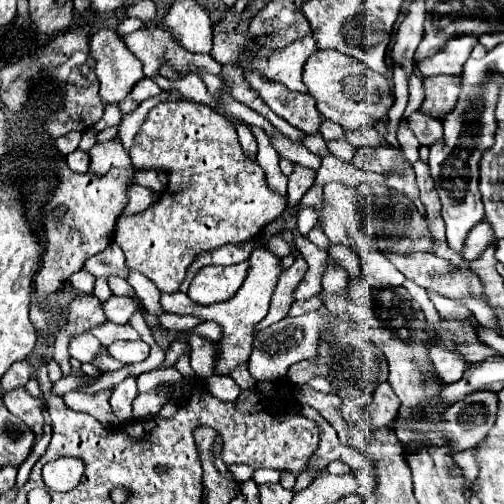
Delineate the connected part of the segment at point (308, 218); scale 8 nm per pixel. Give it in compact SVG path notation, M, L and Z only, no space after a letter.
M308 206L308 208L300 210L300 214L298 214L298 230L300 230L300 234L306 236L306 232L310 232L316 224L318 224L318 210L316 208Z

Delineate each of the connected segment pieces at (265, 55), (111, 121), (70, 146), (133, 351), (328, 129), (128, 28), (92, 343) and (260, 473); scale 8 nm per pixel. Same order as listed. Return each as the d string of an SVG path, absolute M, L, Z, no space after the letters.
M304 36L280 50L270 50L256 44L254 38L244 38L236 64L242 66L244 74L258 72L270 82L284 84L294 92L306 92L302 82L302 66L304 60L308 60L308 56L316 50L316 40L312 36Z
M110 104L106 110L104 110L104 116L100 118L100 122L94 126L96 130L104 130L108 126L116 126L120 122L120 110L118 110L118 104Z
M68 132L68 134L64 134L64 136L60 136L56 140L56 148L60 150L60 154L66 156L66 154L70 154L70 152L74 152L78 148L80 138L82 138L80 132Z
M134 340L134 342L114 342L112 346L108 346L108 352L112 358L124 362L124 364L134 364L134 362L142 362L148 358L150 354L150 346L142 340Z
M322 118L322 120L320 120L320 134L324 136L324 140L344 138L344 130L342 130L338 124L334 124L334 122L326 120L326 118Z
M126 18L124 22L121 22L117 28L117 33L119 36L124 37L140 28L142 28L143 23L137 18Z
M84 332L84 336L74 336L72 344L70 344L70 354L72 358L80 360L80 362L92 362L100 350L104 346L100 344L100 340L96 336L92 336L90 332Z
M258 469L254 471L253 479L258 485L260 485L266 483L279 482L279 476L280 476L280 472L277 470Z

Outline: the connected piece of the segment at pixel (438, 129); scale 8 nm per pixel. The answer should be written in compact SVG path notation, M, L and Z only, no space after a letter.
M420 112L410 114L408 126L422 146L432 146L438 140L442 140L442 124L438 120L432 120L432 118L420 114Z

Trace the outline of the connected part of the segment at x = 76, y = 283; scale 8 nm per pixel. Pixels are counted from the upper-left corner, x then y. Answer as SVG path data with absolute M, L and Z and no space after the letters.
M76 272L76 276L72 276L70 284L74 288L80 290L84 294L93 294L94 282L96 282L96 276L92 276L90 272Z

